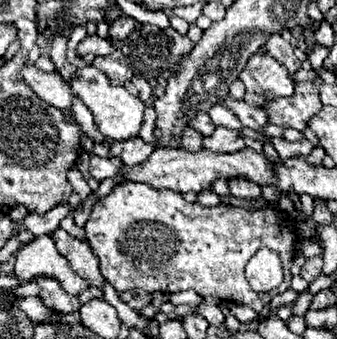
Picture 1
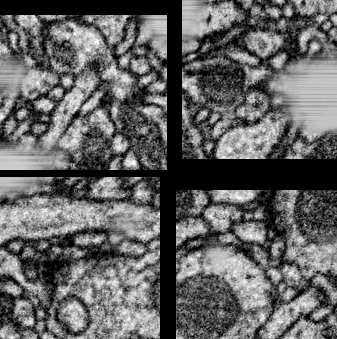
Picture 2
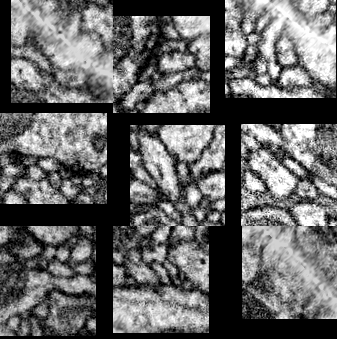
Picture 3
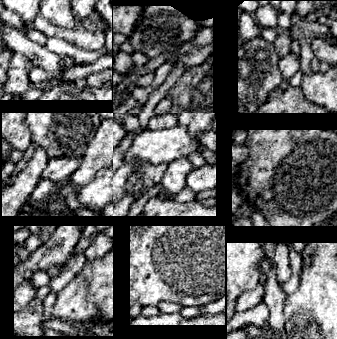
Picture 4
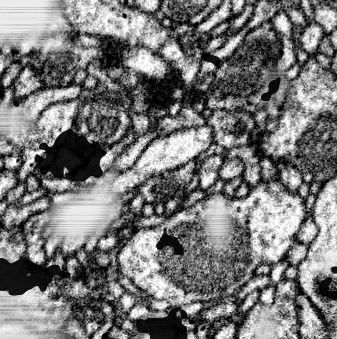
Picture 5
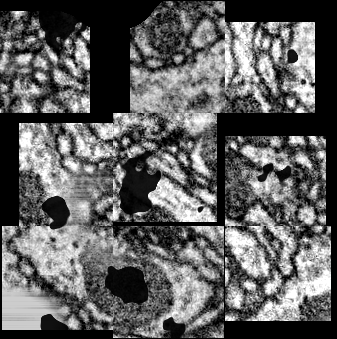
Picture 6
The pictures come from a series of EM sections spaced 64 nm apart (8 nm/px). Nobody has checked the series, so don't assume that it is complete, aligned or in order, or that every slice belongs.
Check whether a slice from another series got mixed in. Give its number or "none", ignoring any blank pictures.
none

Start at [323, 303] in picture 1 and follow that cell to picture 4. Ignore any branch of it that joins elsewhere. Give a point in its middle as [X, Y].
[26, 291]

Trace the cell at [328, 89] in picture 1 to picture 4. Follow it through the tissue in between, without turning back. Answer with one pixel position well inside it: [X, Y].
[12, 126]

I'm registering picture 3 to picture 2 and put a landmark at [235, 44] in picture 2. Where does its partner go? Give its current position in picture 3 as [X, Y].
[0, 246]

